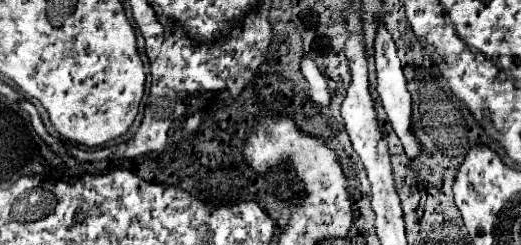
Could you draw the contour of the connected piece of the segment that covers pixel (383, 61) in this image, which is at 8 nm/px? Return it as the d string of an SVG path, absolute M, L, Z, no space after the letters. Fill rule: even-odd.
M385 26L379 28L377 38L375 38L375 64L377 64L377 92L381 96L383 108L385 108L387 116L391 118L391 126L393 126L395 134L399 136L407 158L415 160L423 150L423 144L415 138L415 132L413 132L413 126L411 126L411 94L407 90L407 82L405 82L403 70L401 70L401 64L399 64L399 58L397 58L395 42L393 42L391 34L385 30Z

